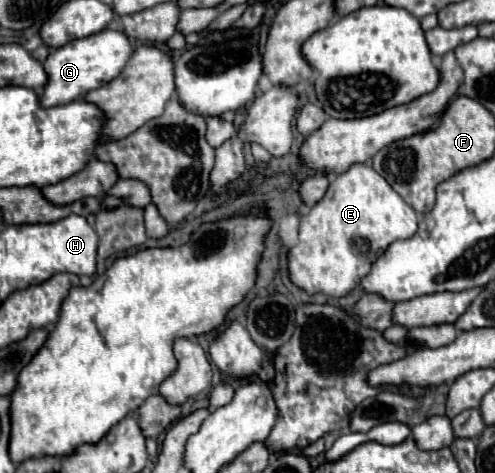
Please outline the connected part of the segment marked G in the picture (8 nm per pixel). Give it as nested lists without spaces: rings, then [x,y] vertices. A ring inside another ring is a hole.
[[[102,30],[102,32],[92,34],[88,38],[72,40],[62,48],[52,50],[44,62],[48,82],[42,88],[40,104],[44,108],[50,108],[50,106],[60,106],[60,104],[80,100],[86,92],[100,88],[100,86],[108,84],[110,80],[114,80],[122,72],[122,68],[126,66],[130,54],[132,54],[130,42],[118,30]]]

